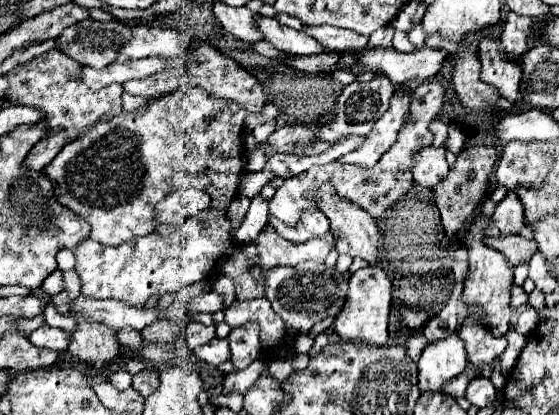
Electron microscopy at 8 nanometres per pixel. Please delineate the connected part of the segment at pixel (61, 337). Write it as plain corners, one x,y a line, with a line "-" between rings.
42,324
38,330
34,330
28,338
34,346
50,348
50,350
66,350
68,346
68,334
60,328
52,328
48,324

